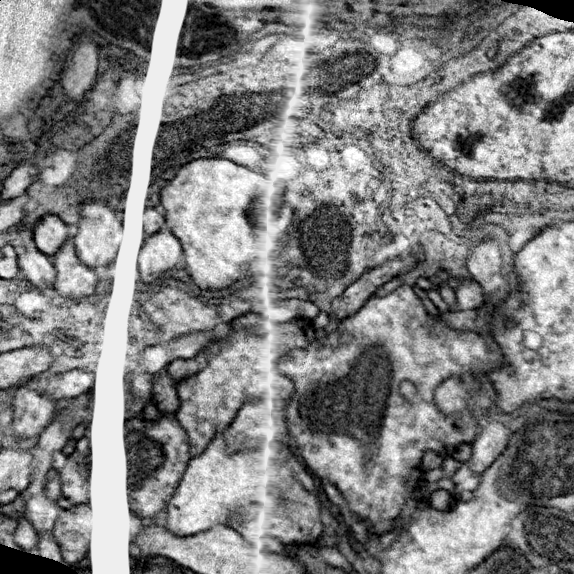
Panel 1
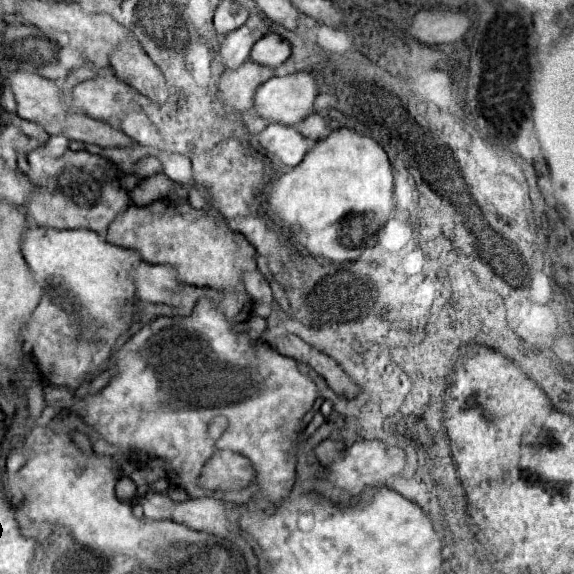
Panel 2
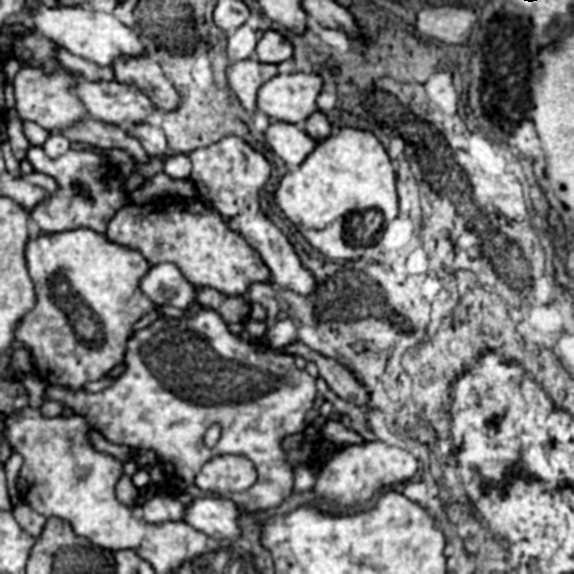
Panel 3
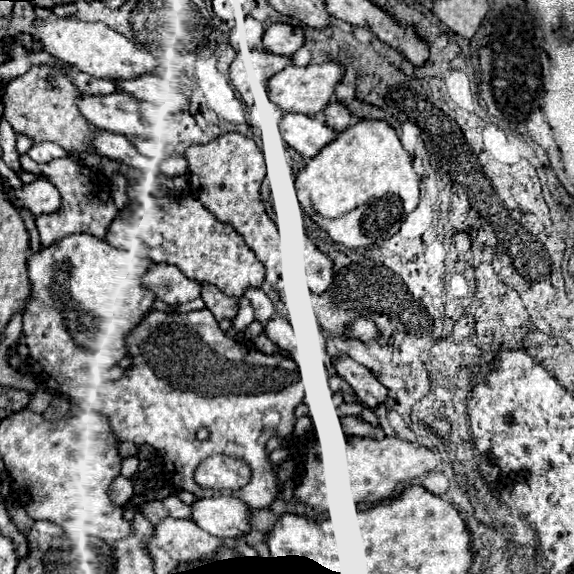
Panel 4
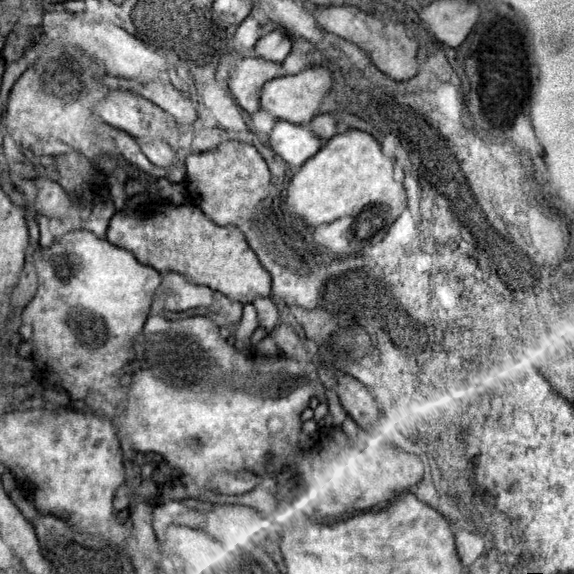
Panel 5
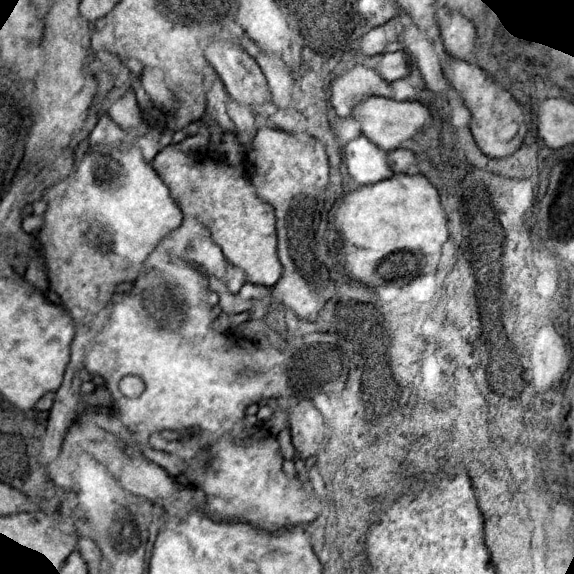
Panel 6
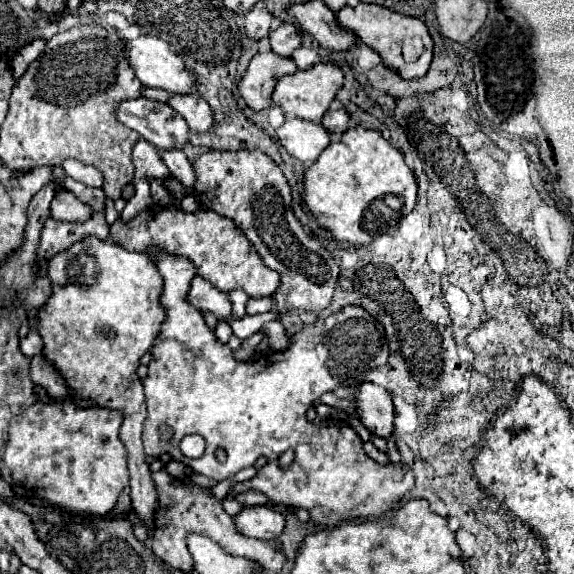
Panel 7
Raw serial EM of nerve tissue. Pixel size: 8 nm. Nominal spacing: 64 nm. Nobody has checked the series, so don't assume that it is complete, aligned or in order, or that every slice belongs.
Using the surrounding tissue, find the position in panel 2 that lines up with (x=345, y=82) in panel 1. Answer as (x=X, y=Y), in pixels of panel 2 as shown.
(x=490, y=262)

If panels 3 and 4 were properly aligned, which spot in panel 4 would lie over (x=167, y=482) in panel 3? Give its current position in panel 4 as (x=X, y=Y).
(x=162, y=478)

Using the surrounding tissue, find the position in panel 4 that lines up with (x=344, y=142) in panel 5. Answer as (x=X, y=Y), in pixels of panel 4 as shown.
(x=363, y=131)

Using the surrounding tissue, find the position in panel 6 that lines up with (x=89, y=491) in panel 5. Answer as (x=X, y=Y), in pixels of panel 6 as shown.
(x=23, y=379)

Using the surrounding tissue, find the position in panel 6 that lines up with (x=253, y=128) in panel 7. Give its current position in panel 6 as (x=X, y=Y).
(x=329, y=130)

